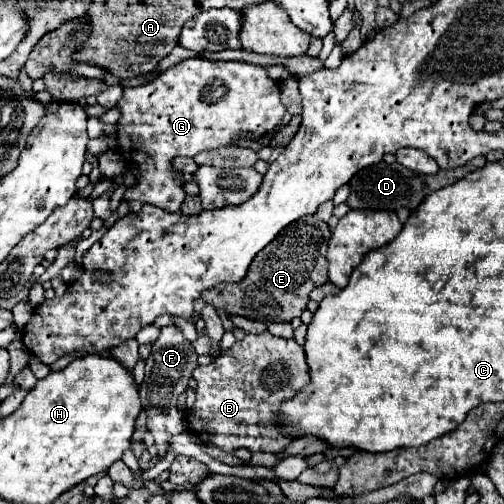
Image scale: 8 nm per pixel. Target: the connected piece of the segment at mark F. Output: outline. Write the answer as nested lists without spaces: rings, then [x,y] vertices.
[[[177,325],[163,327],[159,339],[151,347],[151,355],[149,355],[147,365],[145,365],[145,379],[139,387],[139,391],[141,391],[141,401],[145,407],[145,413],[149,415],[147,429],[155,439],[155,447],[159,451],[159,457],[163,457],[167,453],[171,437],[181,435],[187,429],[185,415],[181,415],[181,411],[177,409],[177,397],[181,393],[185,393],[185,389],[189,387],[191,373],[197,367],[197,357],[199,355],[195,353],[191,341],[185,339],[185,335],[181,333],[181,329]]]

